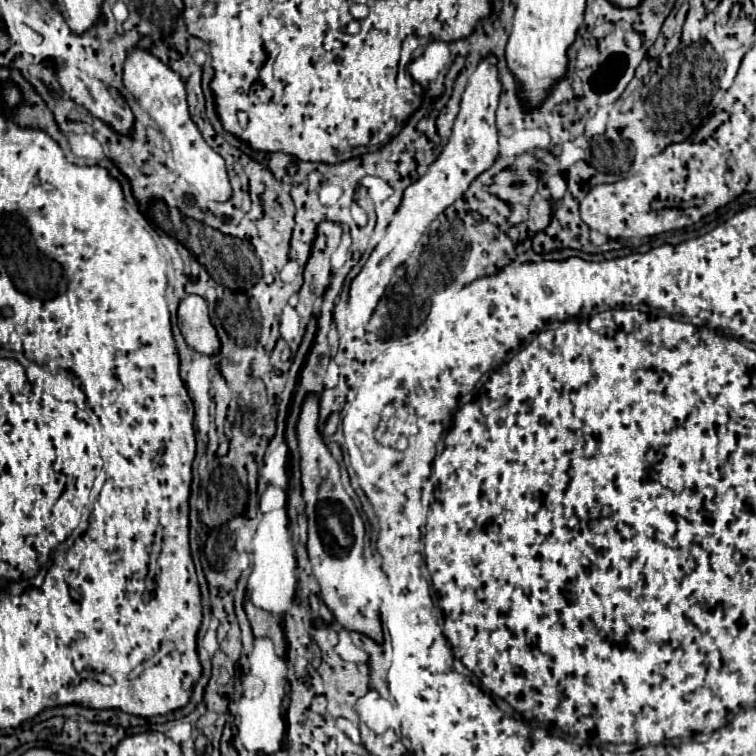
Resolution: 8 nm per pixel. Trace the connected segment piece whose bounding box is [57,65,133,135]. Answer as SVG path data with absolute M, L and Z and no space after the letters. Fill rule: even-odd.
M63 65L57 69L59 83L63 91L79 105L83 105L90 114L111 125L115 131L127 135L133 125L133 113L129 105L123 101L123 107L109 95L107 89L101 87L101 81L91 79L87 73Z

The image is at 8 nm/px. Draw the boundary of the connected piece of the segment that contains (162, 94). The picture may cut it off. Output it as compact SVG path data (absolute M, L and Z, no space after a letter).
M135 49L133 53L127 55L127 63L123 69L123 83L131 91L139 107L147 111L149 117L155 121L163 137L169 137L167 141L171 145L171 153L173 153L171 157L175 161L175 169L179 171L179 175L185 177L189 183L193 181L193 187L207 199L227 201L231 197L231 185L227 179L225 159L205 143L197 125L191 121L187 111L185 85L181 77L173 69L169 69L165 63L161 63L157 57L153 57L149 51Z

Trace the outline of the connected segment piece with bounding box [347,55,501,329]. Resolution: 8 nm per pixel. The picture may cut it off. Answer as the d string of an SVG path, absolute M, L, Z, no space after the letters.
M489 55L479 63L479 67L469 77L469 83L465 87L465 93L459 105L459 121L455 121L453 133L445 149L435 159L435 163L429 167L429 171L419 181L415 181L413 185L405 189L401 207L397 209L395 217L391 219L385 237L373 249L361 273L351 281L349 303L347 303L349 307L347 327L349 329L369 323L379 299L385 293L385 287L391 281L391 275L395 273L395 269L401 263L407 261L407 257L413 253L413 249L419 243L419 237L425 231L423 227L429 225L429 223L423 223L423 219L431 219L437 213L441 213L439 201L453 203L455 199L459 199L467 191L471 181L477 175L481 175L485 169L489 169L493 161L497 159L499 145L497 145L497 129L495 129L495 111L497 111L499 93L501 93L501 83L499 83L499 73L497 73L497 59L495 55Z

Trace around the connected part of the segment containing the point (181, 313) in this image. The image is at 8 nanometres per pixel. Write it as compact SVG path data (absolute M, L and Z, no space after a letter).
M187 295L185 299L181 299L177 309L177 321L187 345L193 351L201 355L213 355L219 351L217 331L209 321L207 303L203 297Z

